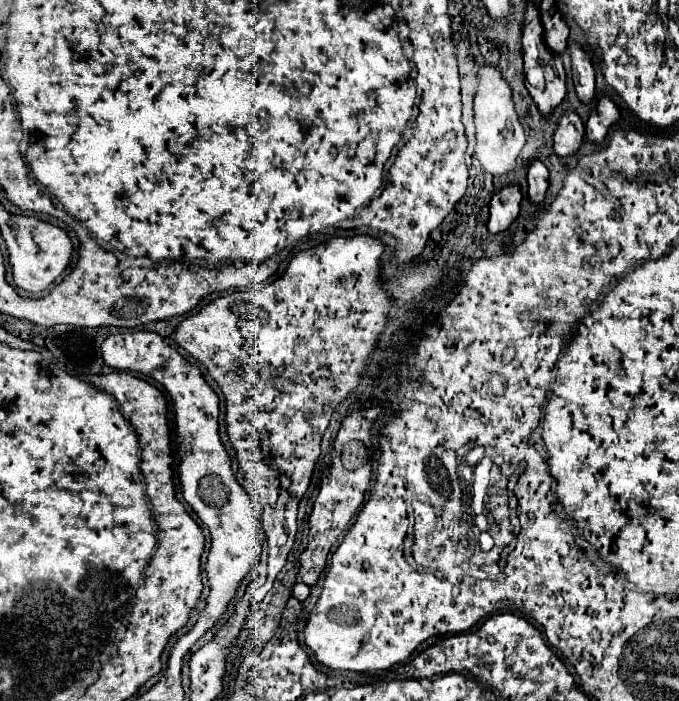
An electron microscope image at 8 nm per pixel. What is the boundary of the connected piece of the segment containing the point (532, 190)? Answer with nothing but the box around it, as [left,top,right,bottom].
[528,159,548,203]

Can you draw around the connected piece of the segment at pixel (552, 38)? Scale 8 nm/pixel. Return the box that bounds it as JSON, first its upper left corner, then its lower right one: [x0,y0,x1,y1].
[542,11,568,53]

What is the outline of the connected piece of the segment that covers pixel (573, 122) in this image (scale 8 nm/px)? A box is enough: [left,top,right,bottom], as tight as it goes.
[554,111,584,157]

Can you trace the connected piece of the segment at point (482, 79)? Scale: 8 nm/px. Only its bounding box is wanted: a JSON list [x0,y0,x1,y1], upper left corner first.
[474,63,524,175]

